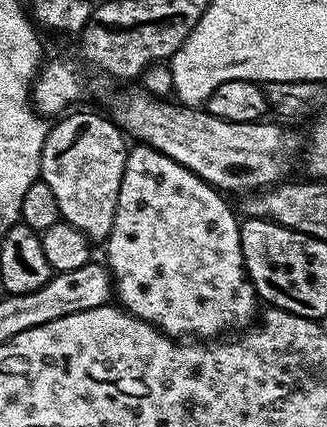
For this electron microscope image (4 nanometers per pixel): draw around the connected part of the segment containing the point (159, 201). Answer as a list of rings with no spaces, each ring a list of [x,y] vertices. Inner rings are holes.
[[[137,143],[128,150],[126,167],[123,171],[121,186],[119,187],[118,205],[114,215],[113,229],[103,245],[106,255],[109,256],[107,268],[113,274],[113,288],[120,308],[124,309],[132,317],[138,317],[149,325],[154,325],[162,333],[166,333],[168,337],[174,339],[217,339],[222,335],[232,334],[229,333],[232,329],[244,331],[254,324],[255,318],[259,313],[259,308],[257,309],[259,298],[257,292],[253,289],[253,285],[249,282],[249,274],[245,271],[238,214],[235,212],[234,206],[232,209],[224,200],[228,201],[212,185],[206,183],[202,177],[196,177],[190,169],[175,163],[175,159],[155,151],[149,145]]]

